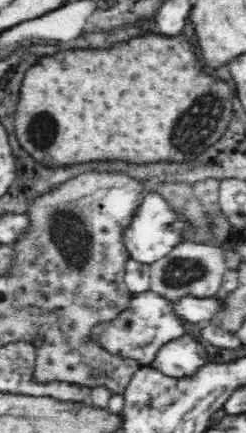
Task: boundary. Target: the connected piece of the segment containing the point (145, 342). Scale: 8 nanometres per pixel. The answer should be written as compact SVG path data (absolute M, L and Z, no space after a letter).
M155 291L137 294L131 302L131 309L119 315L114 322L101 323L94 327L95 338L112 354L133 358L140 365L149 365L156 349L170 339L186 333L183 318L173 311L173 302L163 299Z

